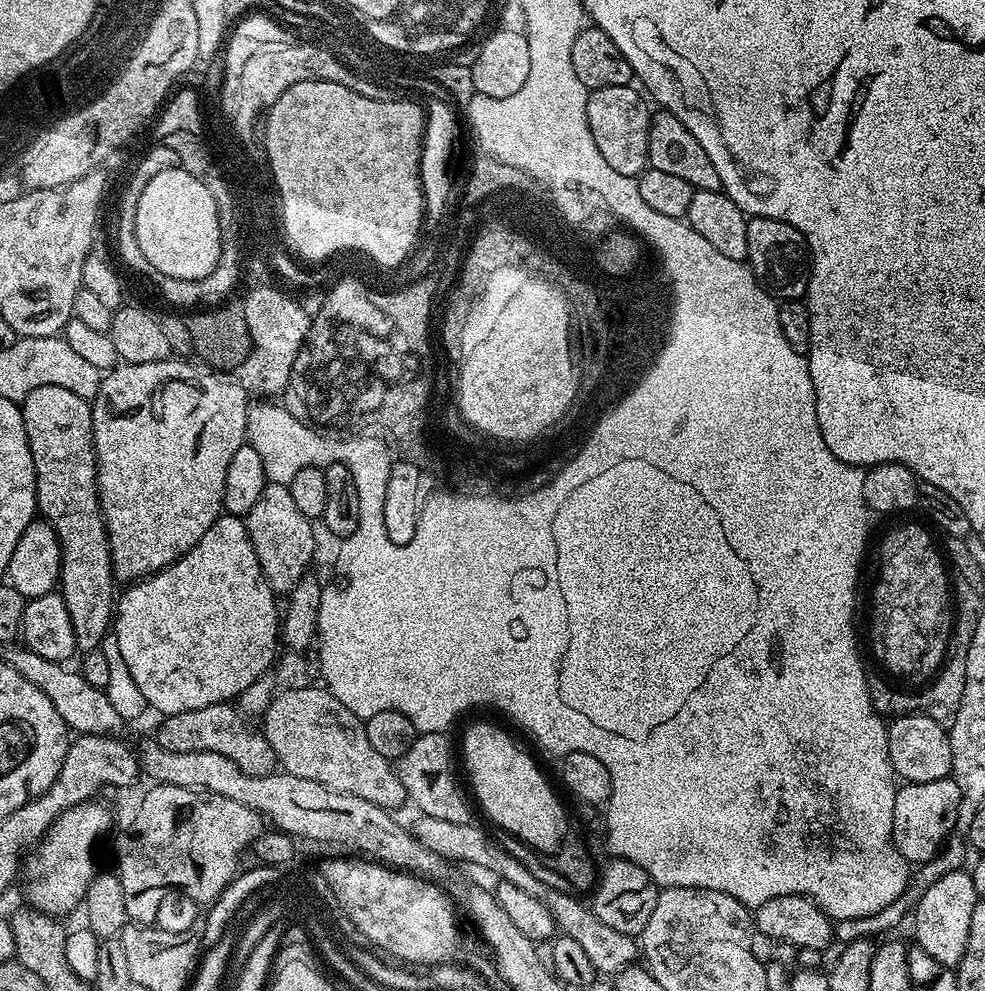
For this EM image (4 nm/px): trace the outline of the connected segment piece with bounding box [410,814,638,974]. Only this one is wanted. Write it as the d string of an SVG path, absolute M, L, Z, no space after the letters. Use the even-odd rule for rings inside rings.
M423 814L417 817L416 825L411 825L410 831L423 846L457 865L473 864L484 872L493 872L497 876L495 878L497 881L510 886L518 886L526 890L526 894L534 894L534 898L541 900L556 920L557 929L582 945L582 950L590 957L590 962L594 962L597 973L615 974L627 968L629 964L637 963L638 944L633 937L622 934L611 926L606 926L606 922L602 922L602 918L595 916L587 903L579 904L575 900L577 897L571 891L559 892L556 888L547 888L514 853L507 852L486 829L479 828L476 822L466 824L446 822L443 818Z

